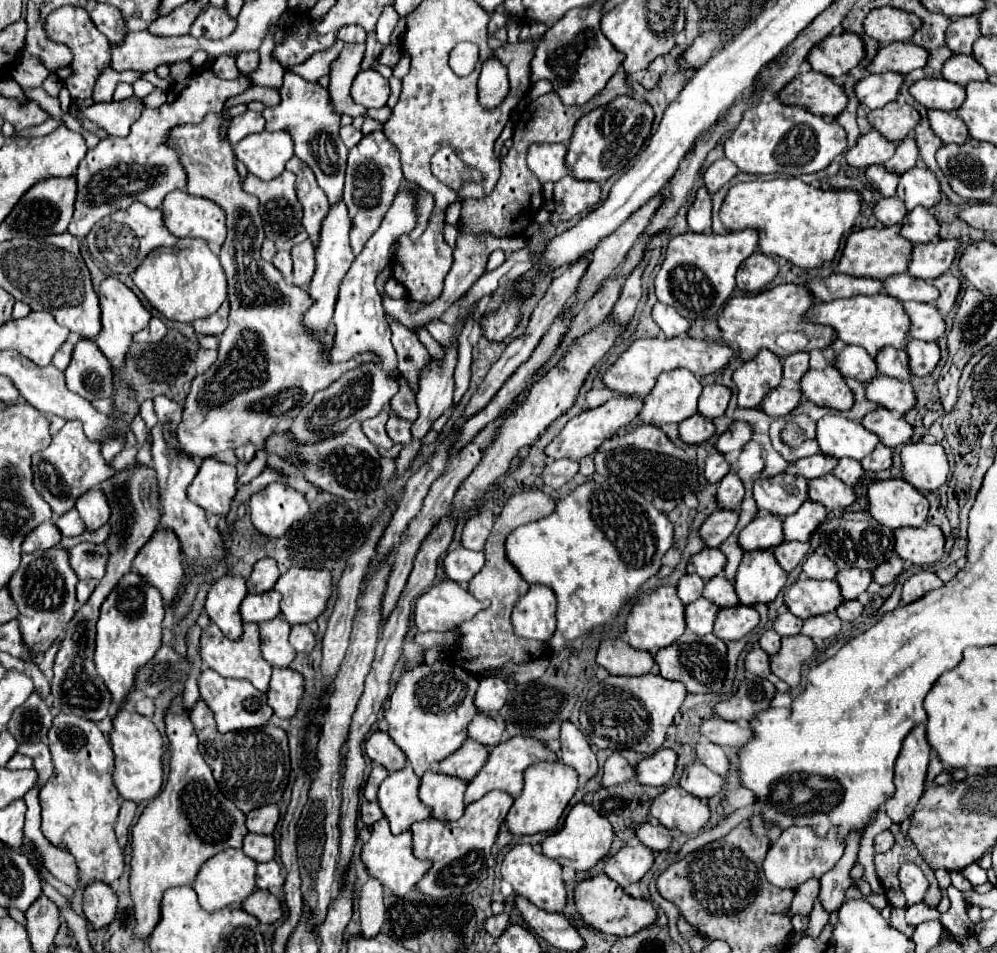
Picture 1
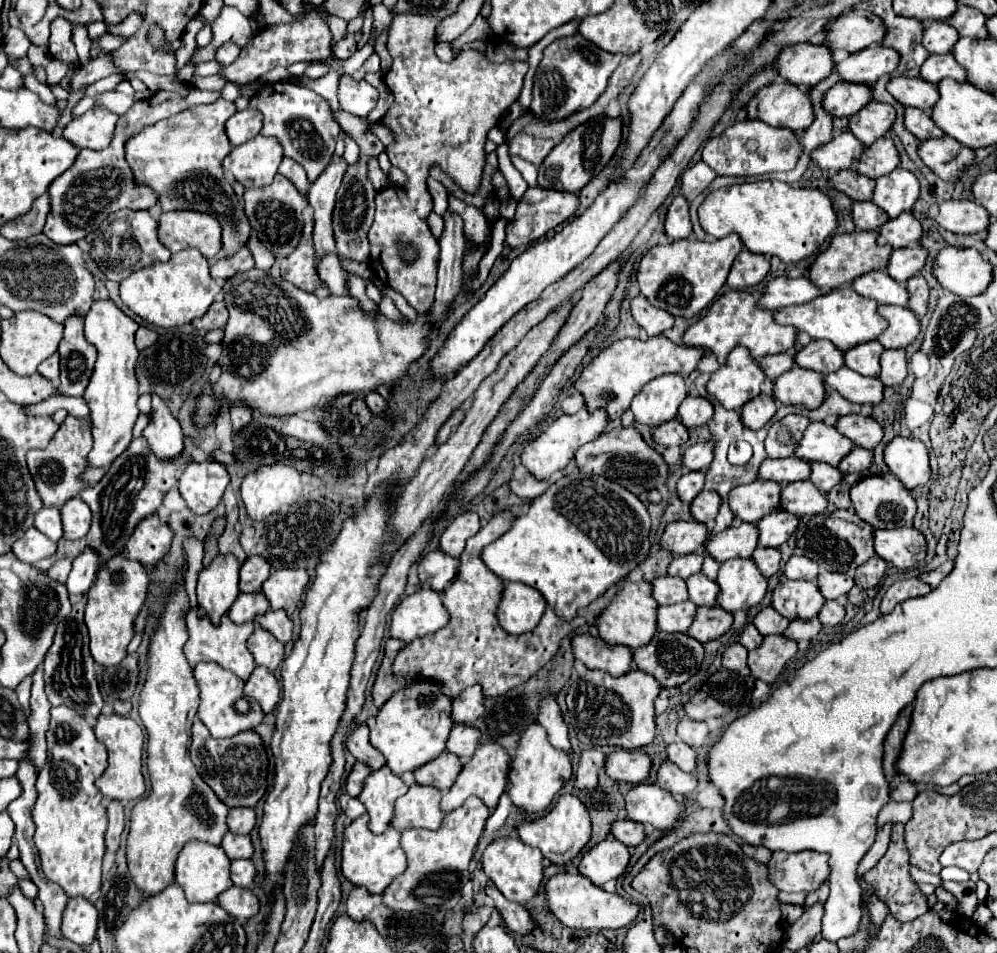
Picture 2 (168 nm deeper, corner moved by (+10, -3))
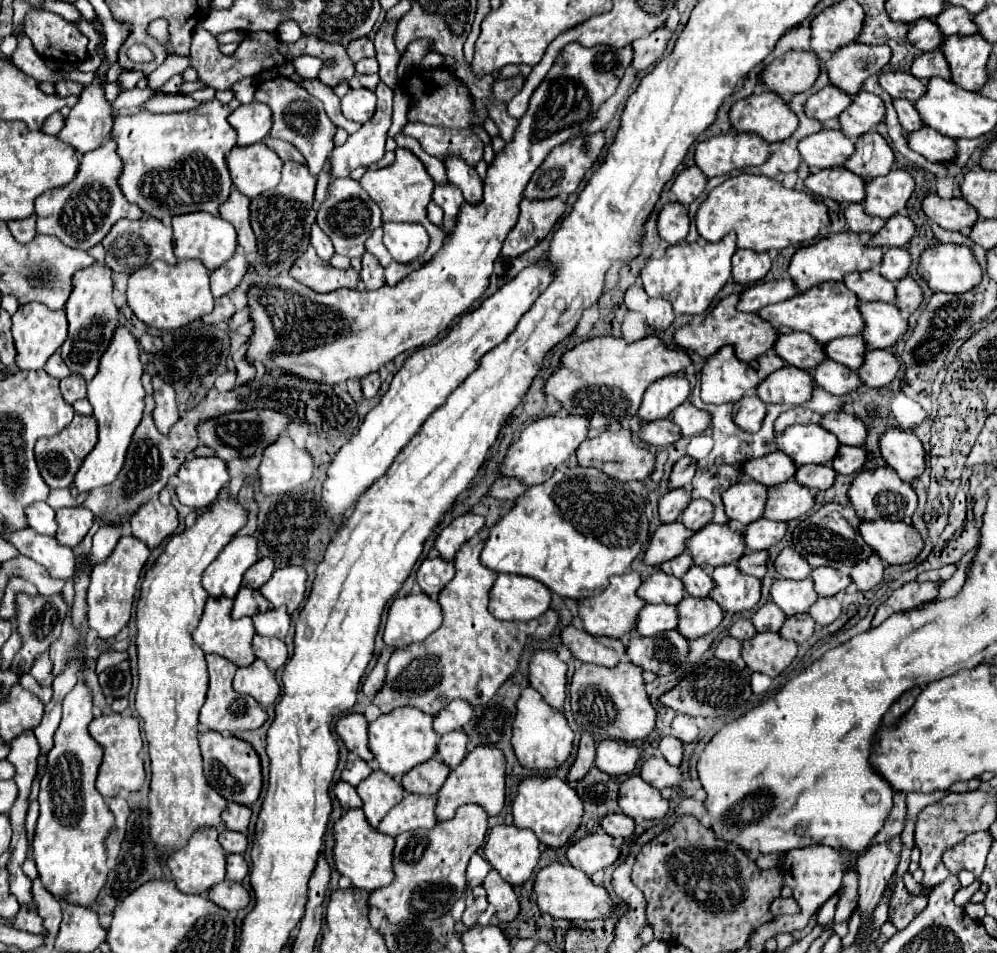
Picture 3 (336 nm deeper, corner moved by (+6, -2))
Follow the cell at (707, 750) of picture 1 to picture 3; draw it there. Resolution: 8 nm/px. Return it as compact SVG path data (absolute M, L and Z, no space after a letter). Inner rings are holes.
M672 735L662 737L658 743L658 751L670 765L680 765L680 761L682 761L682 741L680 739L676 739Z

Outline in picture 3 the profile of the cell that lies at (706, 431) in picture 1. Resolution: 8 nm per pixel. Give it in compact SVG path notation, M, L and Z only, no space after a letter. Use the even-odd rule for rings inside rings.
M656 419L656 421L644 421L640 423L640 433L638 433L640 441L648 443L648 445L656 445L656 447L668 447L672 443L676 443L682 435L678 425L672 419Z

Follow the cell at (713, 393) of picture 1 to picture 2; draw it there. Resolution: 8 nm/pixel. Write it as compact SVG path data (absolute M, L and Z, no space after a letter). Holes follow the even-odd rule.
M686 396L678 408L678 418L684 422L686 428L704 426L712 418L712 402L702 396Z

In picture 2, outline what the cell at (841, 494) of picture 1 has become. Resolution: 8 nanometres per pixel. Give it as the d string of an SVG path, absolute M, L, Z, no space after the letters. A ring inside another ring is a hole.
M810 480L792 482L782 488L782 508L792 514L798 516L822 514L826 506L828 506L826 492L816 490L816 486L812 486Z

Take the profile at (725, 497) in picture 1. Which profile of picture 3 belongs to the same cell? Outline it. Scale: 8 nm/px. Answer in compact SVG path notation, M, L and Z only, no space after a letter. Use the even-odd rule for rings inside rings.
M692 499L682 513L682 523L690 531L698 531L710 521L712 521L712 503L704 499Z

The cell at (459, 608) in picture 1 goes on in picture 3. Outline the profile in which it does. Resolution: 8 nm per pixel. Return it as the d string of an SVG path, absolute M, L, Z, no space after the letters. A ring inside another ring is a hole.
M426 593L396 597L388 611L384 643L390 647L406 647L416 641L424 641L440 627L440 623L440 605L438 601L432 601Z

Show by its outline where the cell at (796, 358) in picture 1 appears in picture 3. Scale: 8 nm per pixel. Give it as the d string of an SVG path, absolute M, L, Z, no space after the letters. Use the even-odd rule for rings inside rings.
M774 351L760 355L756 361L758 361L758 371L760 371L762 375L770 375L770 373L774 373L776 369L784 367L784 361L780 361L780 357L778 357Z

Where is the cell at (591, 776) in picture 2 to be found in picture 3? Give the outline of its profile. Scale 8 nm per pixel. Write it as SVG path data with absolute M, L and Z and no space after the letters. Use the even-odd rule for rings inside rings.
M584 733L580 737L580 743L578 743L578 753L576 753L576 759L568 771L568 781L578 781L584 777L584 773L588 773L590 767L594 767L594 755L596 755L596 743L594 739Z

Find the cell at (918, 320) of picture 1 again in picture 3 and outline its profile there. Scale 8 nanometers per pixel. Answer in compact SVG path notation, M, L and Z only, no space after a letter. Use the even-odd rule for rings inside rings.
M858 303L864 317L862 337L868 349L890 349L908 329L894 303Z

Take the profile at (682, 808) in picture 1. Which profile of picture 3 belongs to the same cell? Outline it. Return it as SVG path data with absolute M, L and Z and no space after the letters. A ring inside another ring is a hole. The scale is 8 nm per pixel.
M630 775L620 783L618 805L622 813L632 819L642 817L658 821L668 813L668 801L660 795L658 789L646 785L638 775Z

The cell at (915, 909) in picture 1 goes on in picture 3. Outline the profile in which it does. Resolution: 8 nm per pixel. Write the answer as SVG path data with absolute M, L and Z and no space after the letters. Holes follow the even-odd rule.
M977 880L966 888L960 888L954 895L954 903L959 907L964 907L971 900L974 893L979 890L979 888L980 883Z

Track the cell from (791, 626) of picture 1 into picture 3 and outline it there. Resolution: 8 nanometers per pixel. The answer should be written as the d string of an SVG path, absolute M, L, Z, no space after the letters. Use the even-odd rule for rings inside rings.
M768 601L754 613L752 623L754 623L756 631L778 631L782 627L784 619L786 619L786 615L782 613L782 609L776 607L772 601Z

